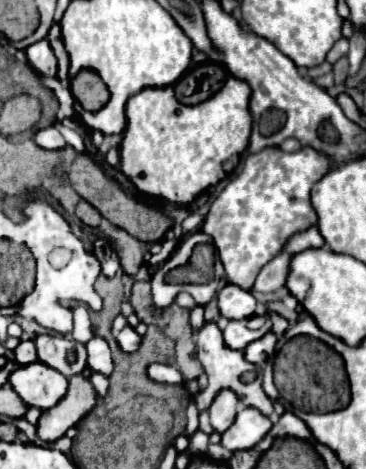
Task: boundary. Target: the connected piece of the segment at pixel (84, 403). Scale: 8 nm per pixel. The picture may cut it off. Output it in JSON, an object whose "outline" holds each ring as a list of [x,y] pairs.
{"outline":[[[78,374],[70,378],[68,394],[50,410],[44,410],[36,428],[38,436],[44,442],[54,442],[66,434],[68,428],[76,426],[88,412],[98,404],[98,394],[92,382]]]}

